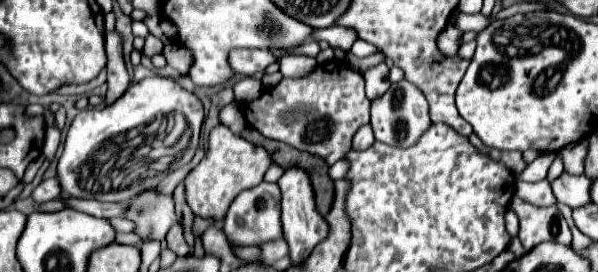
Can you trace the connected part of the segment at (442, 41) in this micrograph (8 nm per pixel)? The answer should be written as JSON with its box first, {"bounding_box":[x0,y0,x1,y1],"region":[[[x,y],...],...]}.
{"bounding_box":[437,25,461,57],"region":[[[447,25],[439,37],[437,37],[437,47],[439,51],[445,55],[445,57],[455,57],[457,55],[457,49],[459,49],[459,37],[461,37],[461,31],[455,29],[453,25]]]}

